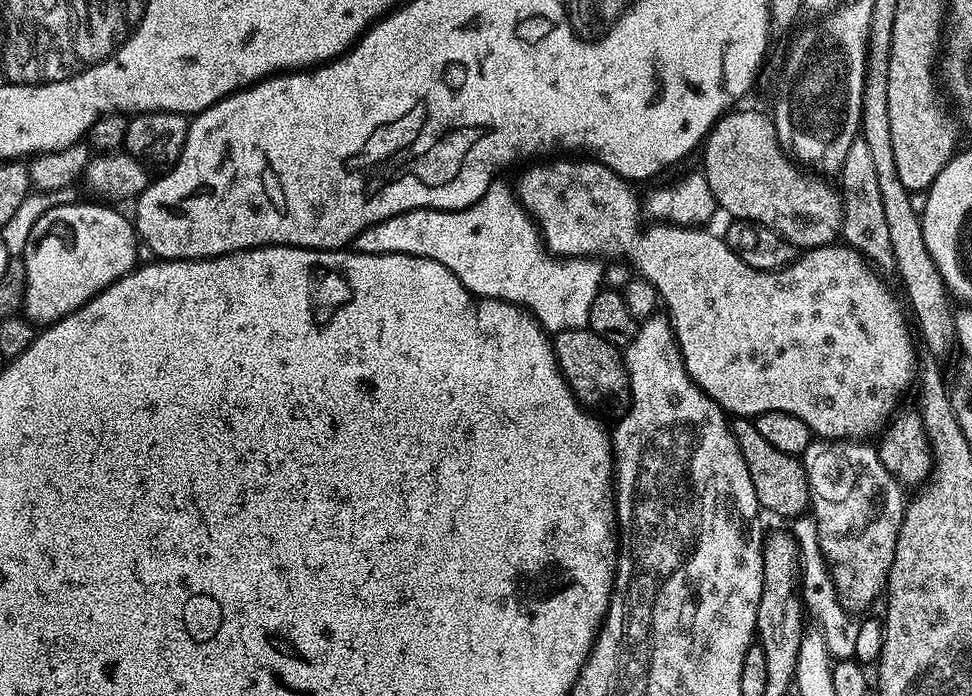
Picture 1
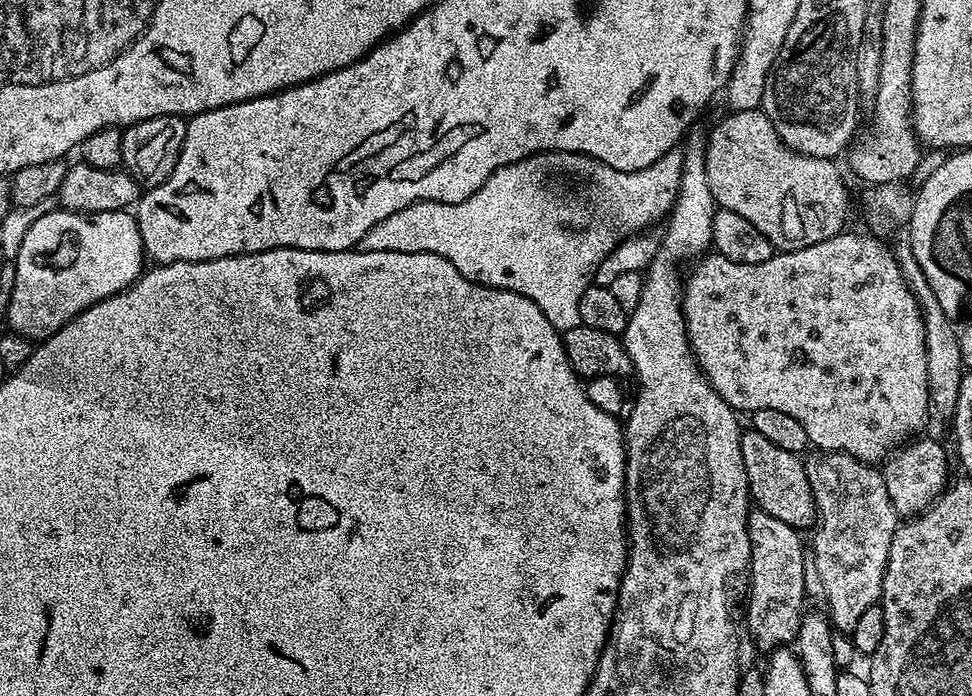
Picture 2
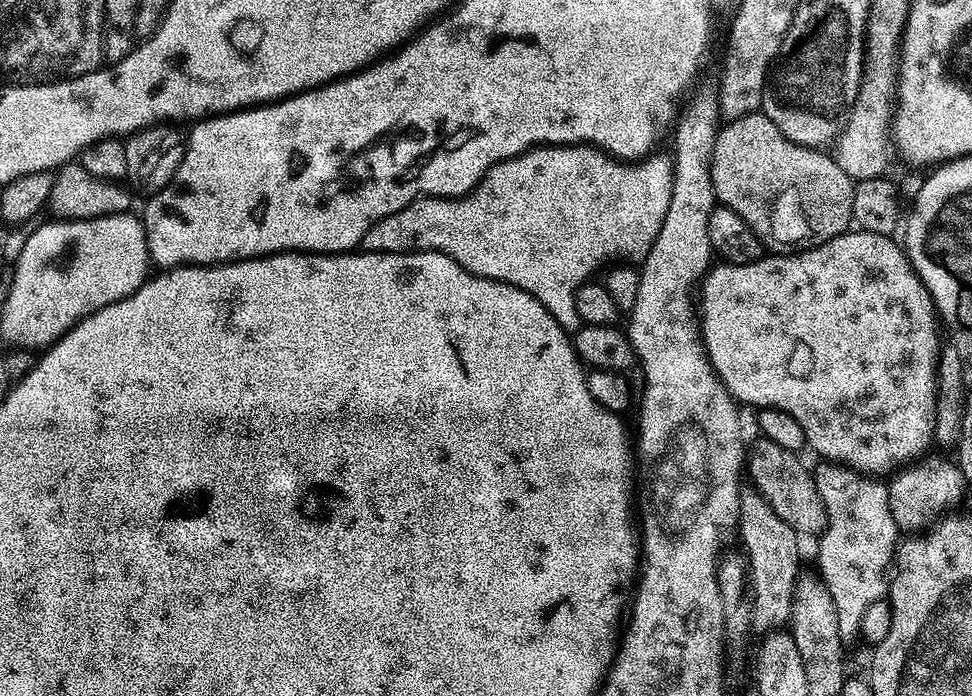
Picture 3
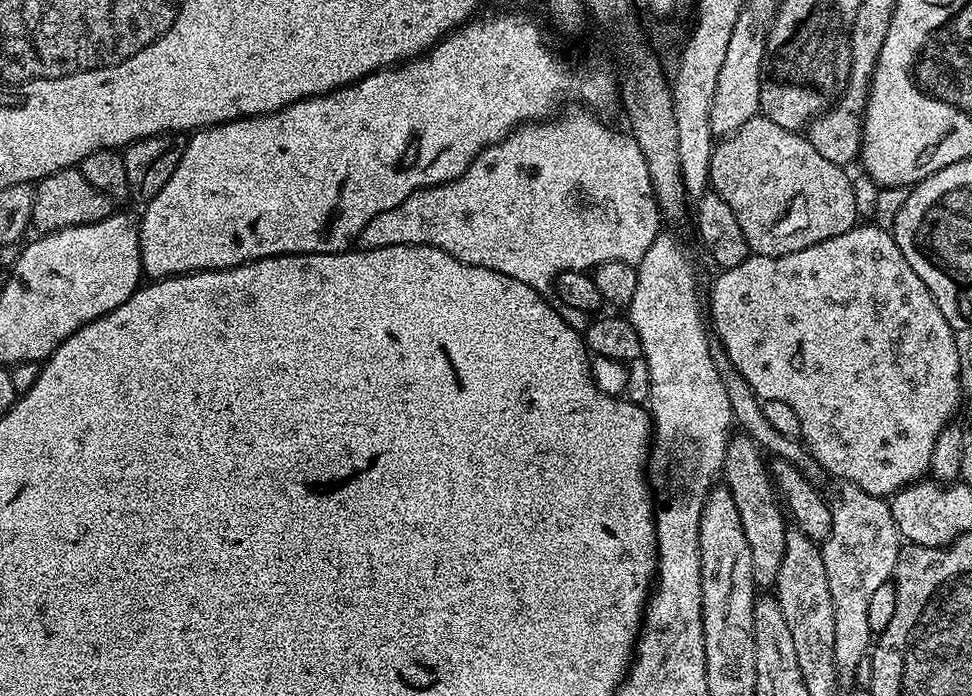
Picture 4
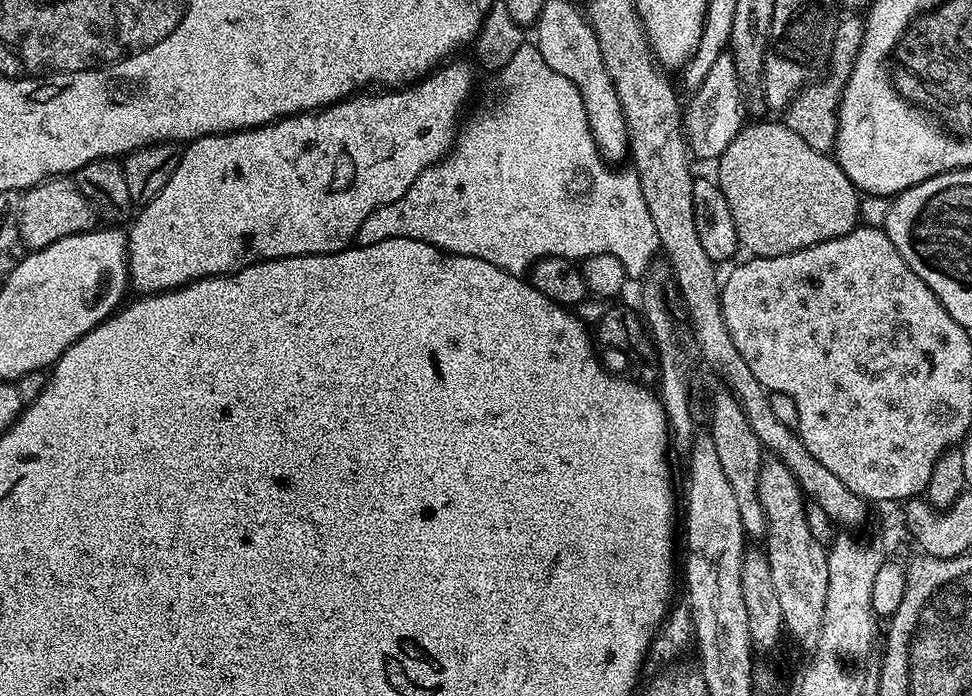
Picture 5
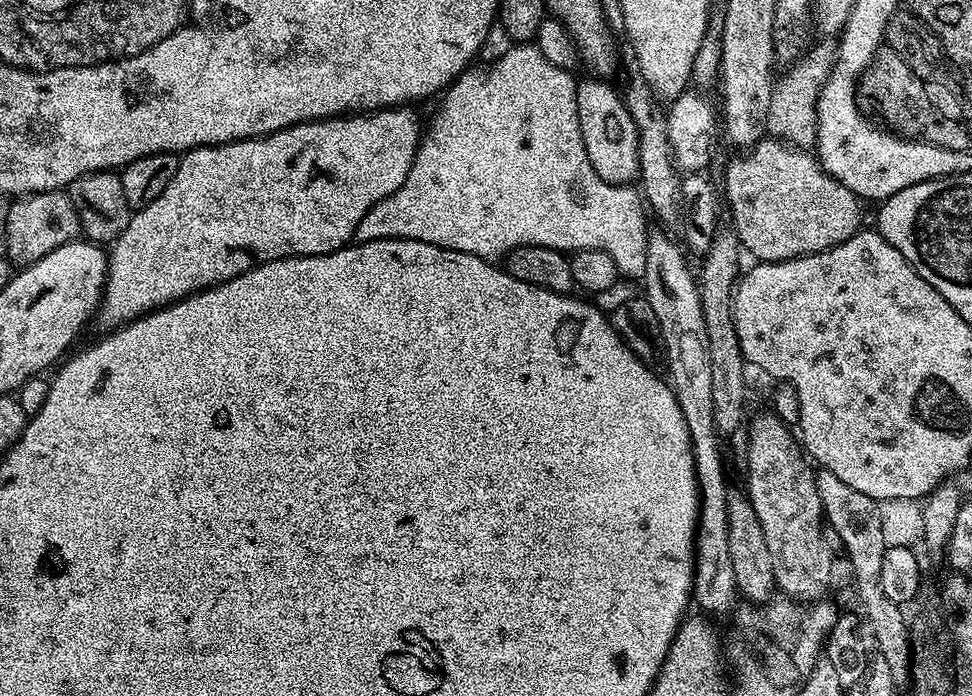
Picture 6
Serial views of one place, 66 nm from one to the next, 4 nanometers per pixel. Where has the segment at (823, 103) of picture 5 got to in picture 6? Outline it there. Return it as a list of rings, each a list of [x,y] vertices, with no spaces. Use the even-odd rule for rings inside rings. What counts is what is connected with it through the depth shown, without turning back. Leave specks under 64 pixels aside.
[[[821,37],[812,48],[806,48],[787,68],[782,76],[773,83],[770,96],[770,107],[767,110],[767,126],[765,131],[773,138],[791,144],[801,150],[809,149],[816,141],[816,104],[820,96],[821,87],[832,74],[832,68],[839,52],[839,39],[837,37]]]

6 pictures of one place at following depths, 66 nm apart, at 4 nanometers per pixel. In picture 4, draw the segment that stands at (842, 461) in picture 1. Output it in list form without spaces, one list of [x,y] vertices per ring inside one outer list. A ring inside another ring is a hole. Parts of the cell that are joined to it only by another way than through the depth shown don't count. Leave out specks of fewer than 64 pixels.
[[[841,483],[839,487],[836,497],[830,500],[832,529],[830,538],[822,544],[822,562],[830,582],[830,598],[834,602],[836,671],[844,677],[855,674],[860,659],[863,656],[865,659],[873,643],[874,634],[866,622],[866,610],[874,590],[893,579],[902,537],[894,526],[891,503],[885,497],[866,494],[866,490],[853,484]]]

